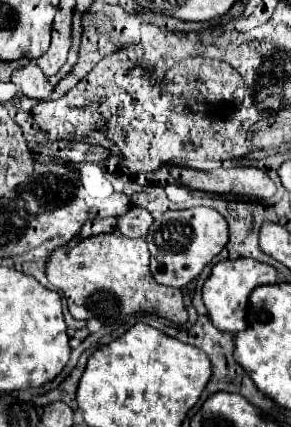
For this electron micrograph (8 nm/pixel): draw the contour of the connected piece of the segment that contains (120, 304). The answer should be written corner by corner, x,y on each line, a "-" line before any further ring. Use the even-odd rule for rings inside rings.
104,233
104,235
88,237
84,241
70,241
68,245
56,247
48,257
46,277
54,289
64,293
68,311
72,313
74,319
84,319
84,321
98,319
100,323
108,323
110,319
116,319
122,315
146,311
146,313
164,317
168,321
174,321
178,325
186,323
188,313
186,313
180,289
172,289
172,287
156,283
148,265
150,265
150,251
144,239
128,239
120,233

